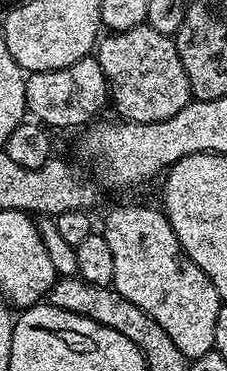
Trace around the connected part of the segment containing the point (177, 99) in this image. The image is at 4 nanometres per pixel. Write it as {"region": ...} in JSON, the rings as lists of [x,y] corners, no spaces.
{"region":[[[142,24],[105,37],[100,39],[95,57],[109,81],[111,106],[126,118],[126,123],[166,122],[191,101],[189,77],[183,68],[177,43],[170,35],[160,34],[155,28]]]}

